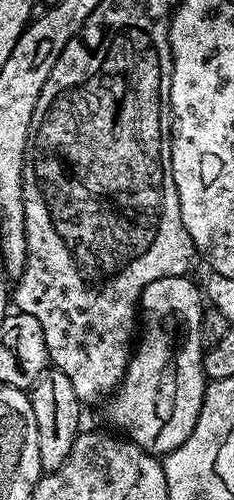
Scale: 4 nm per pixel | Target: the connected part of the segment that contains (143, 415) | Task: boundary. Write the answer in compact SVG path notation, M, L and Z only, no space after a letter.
M185 276L155 280L151 284L147 284L147 288L141 293L139 310L143 315L143 333L136 343L135 353L130 357L129 370L125 373L121 385L112 391L111 397L108 399L109 407L105 410L110 424L118 426L118 428L113 428L120 431L136 446L154 456L169 454L175 448L179 448L179 444L183 444L187 440L187 436L191 436L207 389L203 347L201 348L201 342L195 335L189 334L189 330L195 329L197 321L201 318L200 308L193 303L193 297L196 296L197 290L188 282L189 280Z

